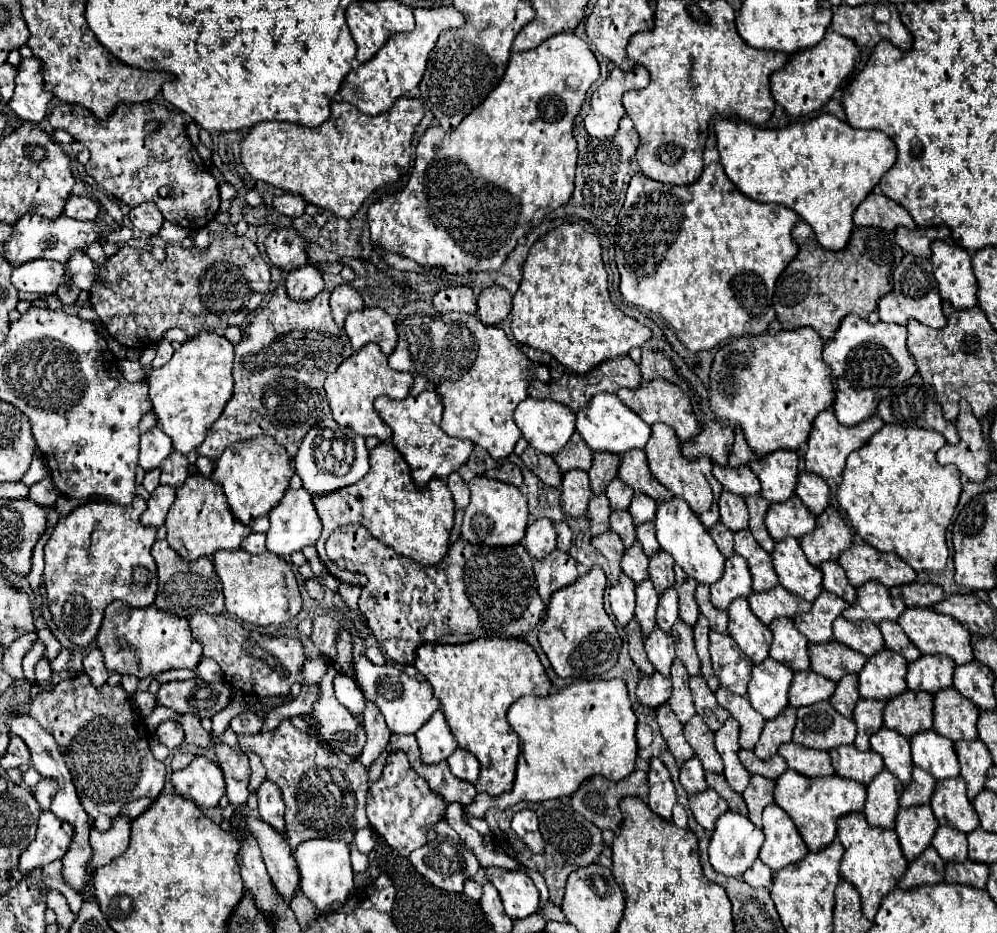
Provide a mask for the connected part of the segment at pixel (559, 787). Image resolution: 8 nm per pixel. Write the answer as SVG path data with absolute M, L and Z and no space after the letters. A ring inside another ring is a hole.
M623 679L577 680L555 695L521 697L509 709L507 719L521 741L515 785L499 797L477 795L471 805L463 807L469 815L485 817L489 807L507 809L519 801L535 803L569 797L585 779L593 775L619 781L635 769L637 717L633 715Z

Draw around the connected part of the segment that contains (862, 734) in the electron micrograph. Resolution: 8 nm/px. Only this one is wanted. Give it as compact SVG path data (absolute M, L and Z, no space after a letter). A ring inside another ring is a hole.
M859 699L853 711L853 721L857 725L855 747L861 751L869 749L869 737L883 727L883 709L885 701L867 701Z

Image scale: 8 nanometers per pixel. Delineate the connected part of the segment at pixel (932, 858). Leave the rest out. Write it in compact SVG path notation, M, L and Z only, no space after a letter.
M927 847L917 861L911 861L903 879L899 879L899 889L913 889L919 885L935 885L941 883L945 875L945 861L933 847Z

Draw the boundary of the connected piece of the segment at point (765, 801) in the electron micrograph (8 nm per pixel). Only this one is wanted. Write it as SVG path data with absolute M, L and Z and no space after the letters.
M751 775L749 787L743 791L743 799L749 809L749 819L757 827L761 827L763 809L773 803L773 789L775 789L775 783L771 779L761 775Z

